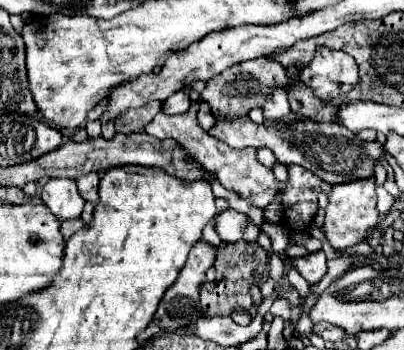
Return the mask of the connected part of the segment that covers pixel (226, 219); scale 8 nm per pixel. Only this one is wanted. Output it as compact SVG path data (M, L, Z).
M234 209L220 211L216 217L214 229L224 243L232 243L232 241L240 241L240 239L256 241L258 233L260 233L260 229L256 225L252 225L244 213L238 213Z

